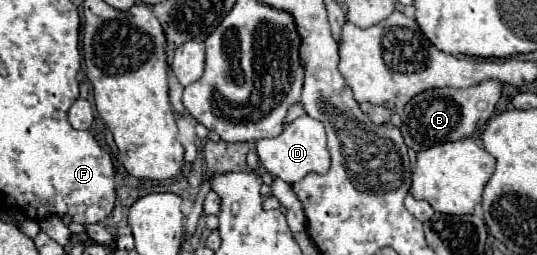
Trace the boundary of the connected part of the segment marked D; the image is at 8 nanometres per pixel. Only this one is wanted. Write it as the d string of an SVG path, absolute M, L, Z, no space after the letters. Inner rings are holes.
M304 114L290 122L280 136L264 138L256 142L260 164L276 178L282 178L288 184L300 182L306 174L326 174L330 170L330 154L326 148L326 132L320 120Z

